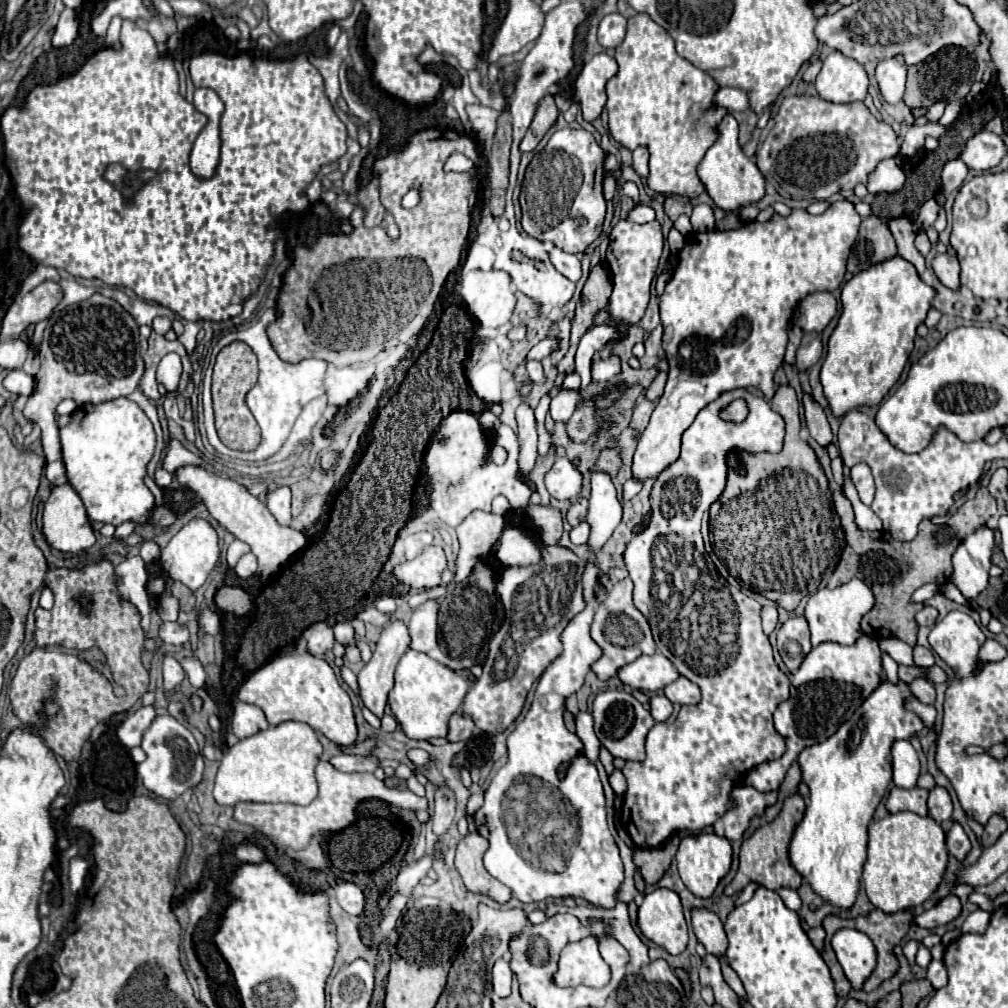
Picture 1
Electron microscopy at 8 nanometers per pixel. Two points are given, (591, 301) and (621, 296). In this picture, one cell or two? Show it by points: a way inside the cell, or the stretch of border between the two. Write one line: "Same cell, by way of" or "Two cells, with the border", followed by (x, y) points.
Two cells, with the border (604, 264), (607, 267), (608, 273), (610, 274), (610, 279), (612, 280), (613, 287), (613, 291), (610, 297), (610, 304), (607, 306), (607, 309)

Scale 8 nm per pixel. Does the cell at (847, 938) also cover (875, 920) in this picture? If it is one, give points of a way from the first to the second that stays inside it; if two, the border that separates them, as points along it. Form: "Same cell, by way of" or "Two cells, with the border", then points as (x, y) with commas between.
Two cells, with the border (833, 937), (838, 929), (849, 927), (858, 929), (858, 931), (865, 933), (872, 940), (877, 951), (877, 965), (870, 978), (864, 983), (863, 989)

